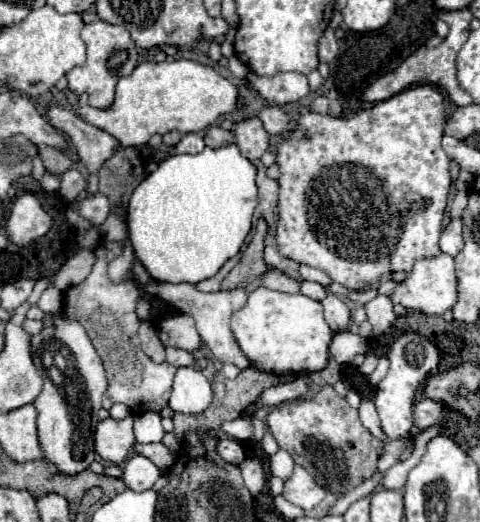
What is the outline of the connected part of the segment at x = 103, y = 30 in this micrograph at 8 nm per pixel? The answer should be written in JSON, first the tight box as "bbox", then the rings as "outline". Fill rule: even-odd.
{"bbox":[66,20,138,110],"outline":[[[98,20],[94,24],[86,24],[82,28],[82,40],[88,46],[86,66],[84,68],[72,68],[66,74],[66,78],[68,78],[68,90],[72,94],[76,94],[76,96],[88,94],[88,104],[92,108],[106,110],[114,102],[114,92],[116,92],[118,80],[122,76],[128,76],[138,66],[136,44],[132,42],[132,38],[126,32],[126,28],[114,26],[114,24],[108,24],[108,22],[102,22],[102,20]]]}

